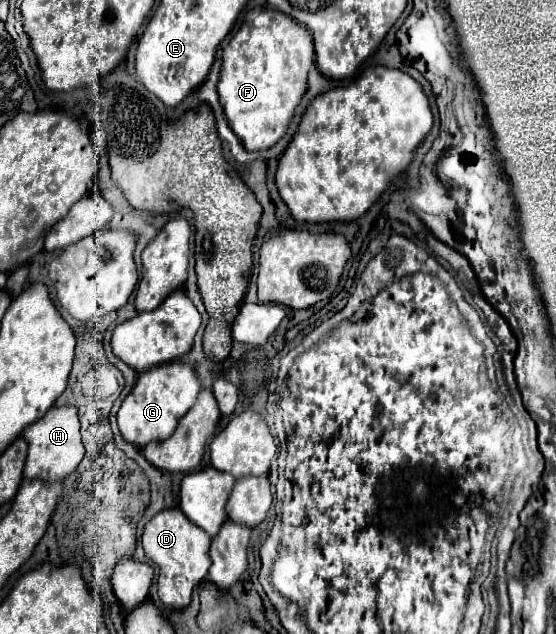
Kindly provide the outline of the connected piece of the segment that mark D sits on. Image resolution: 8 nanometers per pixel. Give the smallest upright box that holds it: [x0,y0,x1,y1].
[143,508,211,608]

